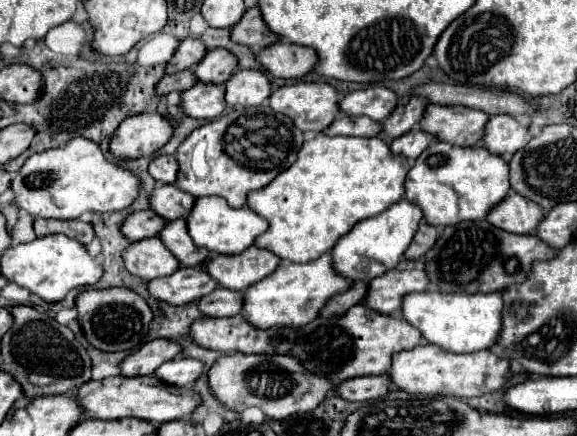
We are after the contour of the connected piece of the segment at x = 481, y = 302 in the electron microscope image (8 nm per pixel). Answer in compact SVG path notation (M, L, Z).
M422 291L422 293L404 295L402 307L400 307L402 319L406 323L414 325L422 333L422 339L426 343L442 347L444 351L450 351L450 353L474 353L474 351L482 351L482 349L492 347L496 343L496 339L498 339L498 331L500 331L500 325L502 325L500 311L502 311L502 295L500 293L474 293L474 295L466 295L466 293Z

